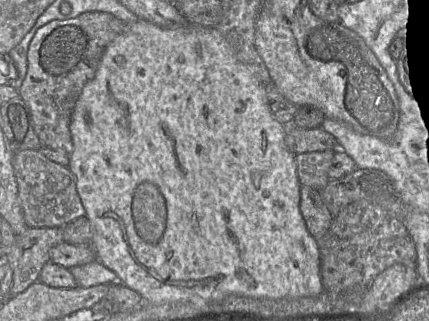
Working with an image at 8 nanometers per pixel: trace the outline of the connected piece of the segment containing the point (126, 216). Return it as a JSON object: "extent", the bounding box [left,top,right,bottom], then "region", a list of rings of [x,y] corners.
{"extent":[68,19,324,305],"region":[[[144,19],[125,24],[123,32],[106,47],[94,78],[83,87],[70,122],[73,151],[68,167],[76,176],[77,192],[91,222],[97,260],[116,273],[121,284],[138,292],[145,303],[154,305],[172,302],[207,304],[229,295],[280,299],[321,294],[324,287],[320,251],[300,212],[301,184],[296,158],[285,142],[288,126],[272,115],[267,86],[238,59],[215,27],[190,24],[163,28]]]}

